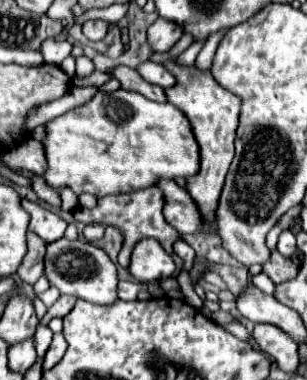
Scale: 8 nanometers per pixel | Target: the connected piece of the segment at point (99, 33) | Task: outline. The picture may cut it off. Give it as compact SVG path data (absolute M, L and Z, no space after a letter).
M100 19L98 21L86 21L82 25L82 31L90 41L100 41L100 39L104 39L104 35L108 31L108 23L100 21Z

